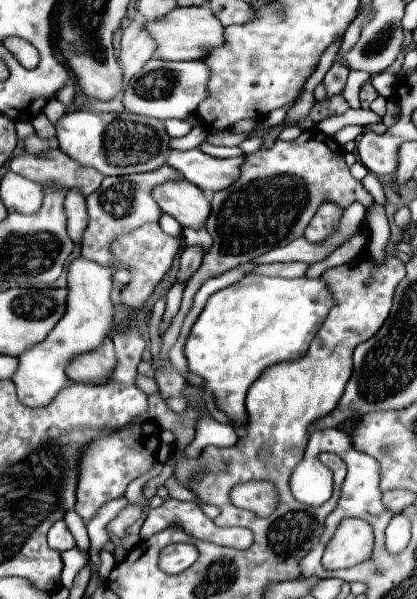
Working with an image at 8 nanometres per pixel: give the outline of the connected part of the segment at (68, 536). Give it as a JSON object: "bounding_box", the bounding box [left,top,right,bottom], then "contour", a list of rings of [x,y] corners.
{"bounding_box":[49,522,75,550],"contour":[[[55,522],[49,530],[49,546],[55,548],[55,550],[71,550],[75,548],[75,538],[73,534],[69,532],[69,528],[65,526],[65,522]]]}

